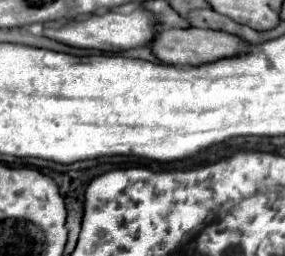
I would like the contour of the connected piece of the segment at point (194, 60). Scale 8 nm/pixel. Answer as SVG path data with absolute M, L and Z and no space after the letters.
M201 28L161 30L161 32L157 32L157 36L151 44L151 50L159 60L163 60L165 64L175 64L175 66L201 66L201 64L217 62L221 58L237 56L243 48L249 48L249 44L243 38L225 34L221 30L201 30Z

